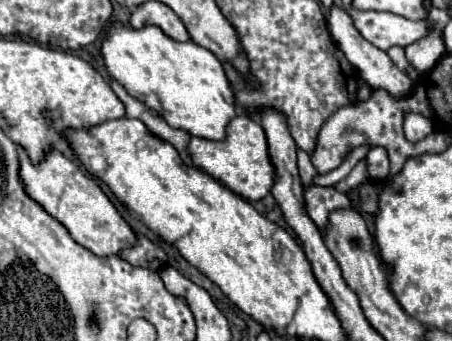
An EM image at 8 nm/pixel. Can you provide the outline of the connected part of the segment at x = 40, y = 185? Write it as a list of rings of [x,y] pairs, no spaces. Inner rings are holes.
[[[18,146],[18,156],[20,156],[18,174],[22,186],[26,188],[26,194],[32,200],[36,200],[52,218],[56,218],[78,244],[82,244],[96,256],[118,254],[122,248],[134,244],[136,238],[132,228],[124,222],[124,218],[118,214],[114,204],[94,182],[94,178],[88,178],[88,174],[84,174],[72,160],[62,156],[56,148],[48,150],[38,164],[30,162],[22,146]]]

